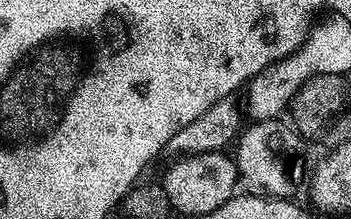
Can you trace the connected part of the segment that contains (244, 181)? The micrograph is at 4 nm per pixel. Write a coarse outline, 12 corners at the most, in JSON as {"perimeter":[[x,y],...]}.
{"perimeter":[[272,119],[234,146],[239,185],[288,198],[305,181],[303,137]]}

